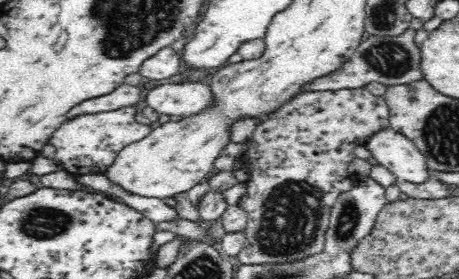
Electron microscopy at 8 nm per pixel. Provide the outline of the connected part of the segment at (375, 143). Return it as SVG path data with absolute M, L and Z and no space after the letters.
M392 128L378 132L364 146L380 165L395 175L398 182L424 183L431 179L424 154L412 140Z

